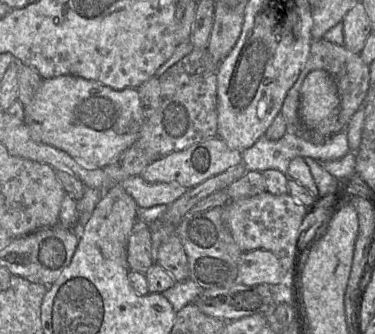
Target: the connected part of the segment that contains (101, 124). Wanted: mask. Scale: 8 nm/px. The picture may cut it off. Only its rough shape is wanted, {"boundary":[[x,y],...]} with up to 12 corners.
{"boundary":[[43,79],[24,107],[31,137],[89,168],[133,146],[137,89]]}

